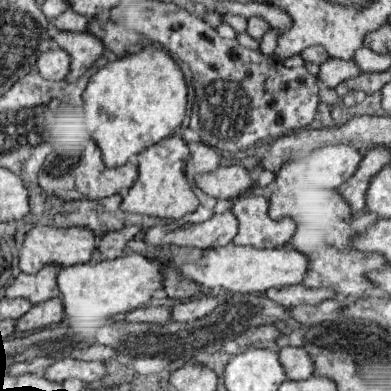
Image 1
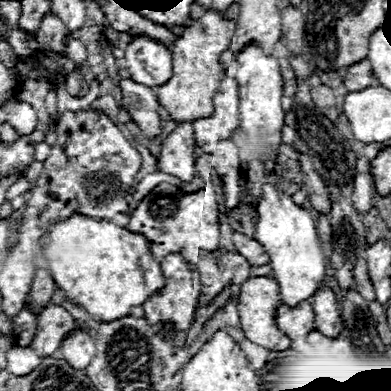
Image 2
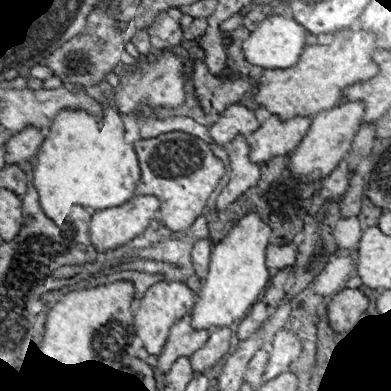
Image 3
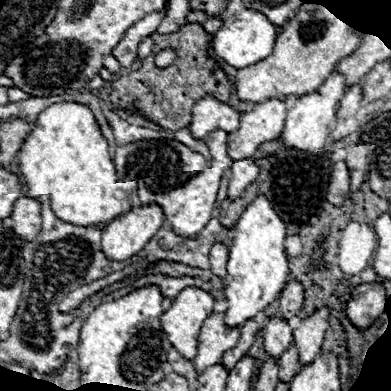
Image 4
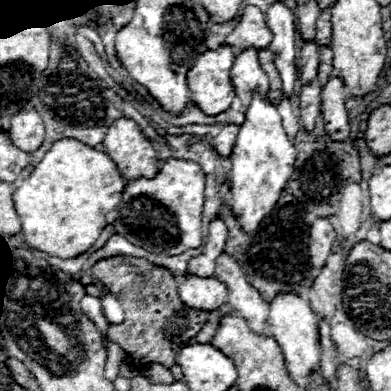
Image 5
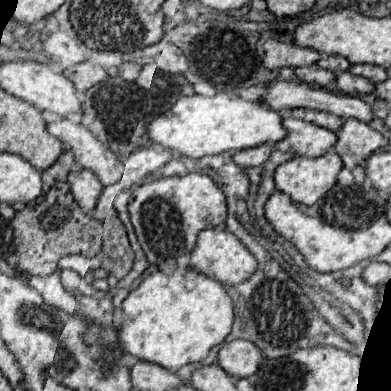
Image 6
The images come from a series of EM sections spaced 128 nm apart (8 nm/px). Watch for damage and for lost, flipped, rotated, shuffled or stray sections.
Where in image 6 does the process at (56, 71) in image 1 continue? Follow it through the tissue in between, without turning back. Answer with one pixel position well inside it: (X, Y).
(241, 358)

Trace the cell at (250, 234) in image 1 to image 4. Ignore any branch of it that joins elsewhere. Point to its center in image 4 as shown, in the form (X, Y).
(264, 123)

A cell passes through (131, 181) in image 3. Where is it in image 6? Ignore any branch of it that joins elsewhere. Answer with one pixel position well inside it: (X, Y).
(170, 319)

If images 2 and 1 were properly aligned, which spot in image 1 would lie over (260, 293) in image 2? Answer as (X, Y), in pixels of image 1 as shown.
(83, 246)

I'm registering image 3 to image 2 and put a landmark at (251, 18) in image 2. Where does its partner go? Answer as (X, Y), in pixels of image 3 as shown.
(357, 99)

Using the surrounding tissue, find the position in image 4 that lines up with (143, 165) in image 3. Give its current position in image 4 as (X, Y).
(145, 185)

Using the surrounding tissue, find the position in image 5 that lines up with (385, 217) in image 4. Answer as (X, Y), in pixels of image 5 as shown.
(372, 228)

